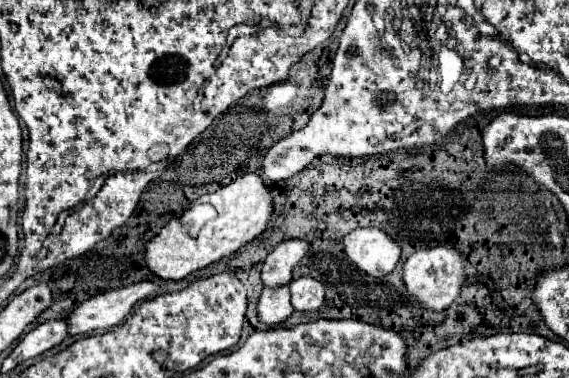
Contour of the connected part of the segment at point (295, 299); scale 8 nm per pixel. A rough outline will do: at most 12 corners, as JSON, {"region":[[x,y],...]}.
{"region":[[310,276],[290,282],[294,310],[324,304],[324,286]]}

